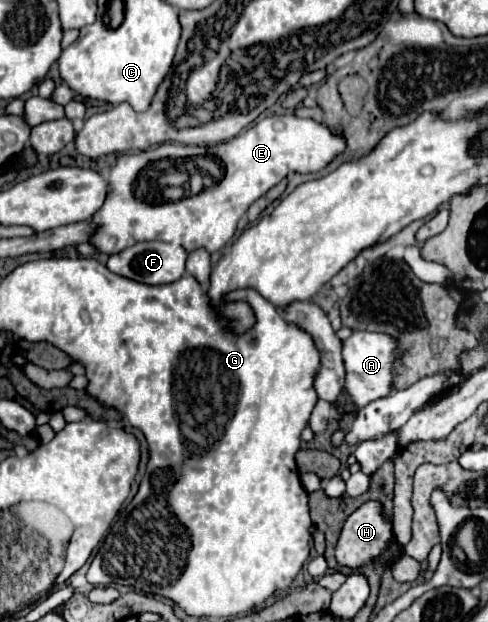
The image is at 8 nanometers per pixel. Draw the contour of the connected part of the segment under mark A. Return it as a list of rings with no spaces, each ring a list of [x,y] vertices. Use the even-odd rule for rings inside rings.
[[[355,331],[349,339],[343,341],[343,361],[345,361],[345,389],[355,405],[353,411],[347,411],[339,417],[339,427],[331,437],[333,447],[339,447],[345,437],[345,427],[353,419],[353,413],[365,407],[369,401],[377,397],[385,397],[391,393],[393,385],[393,363],[399,357],[399,339],[389,333],[373,333],[373,331]]]

